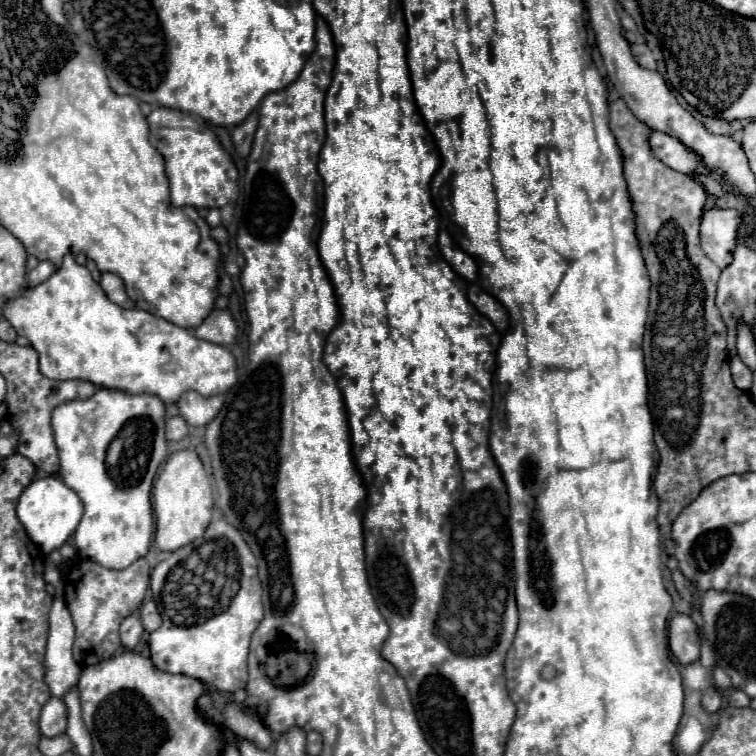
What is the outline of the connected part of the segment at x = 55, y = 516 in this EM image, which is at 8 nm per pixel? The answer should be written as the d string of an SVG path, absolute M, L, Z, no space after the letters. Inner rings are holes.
M57 476L35 478L21 494L17 502L17 518L25 526L29 538L39 544L39 548L49 554L67 542L67 538L75 532L79 520L83 516L83 502L75 490L65 486L65 482Z

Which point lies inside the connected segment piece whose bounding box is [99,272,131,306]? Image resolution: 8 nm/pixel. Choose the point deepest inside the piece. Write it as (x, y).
(113, 285)

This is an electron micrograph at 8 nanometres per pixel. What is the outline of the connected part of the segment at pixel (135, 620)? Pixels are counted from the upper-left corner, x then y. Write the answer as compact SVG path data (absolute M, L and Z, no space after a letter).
M131 614L121 622L121 642L125 648L133 648L139 642L141 634L143 634L143 624L137 614Z

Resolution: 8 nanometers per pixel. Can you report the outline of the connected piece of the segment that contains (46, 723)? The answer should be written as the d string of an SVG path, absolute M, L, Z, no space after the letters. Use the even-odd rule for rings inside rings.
M51 698L43 706L39 728L45 738L55 738L67 730L67 708L61 698Z

